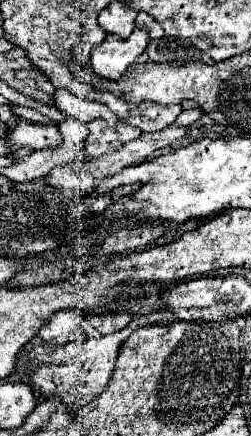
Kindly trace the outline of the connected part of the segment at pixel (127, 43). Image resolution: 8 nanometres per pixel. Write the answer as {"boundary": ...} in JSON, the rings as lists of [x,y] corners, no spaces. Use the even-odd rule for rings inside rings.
{"boundary":[[[134,28],[128,40],[120,40],[116,36],[106,36],[100,46],[94,46],[90,54],[92,70],[106,80],[118,80],[146,50],[148,34],[142,28]]]}

